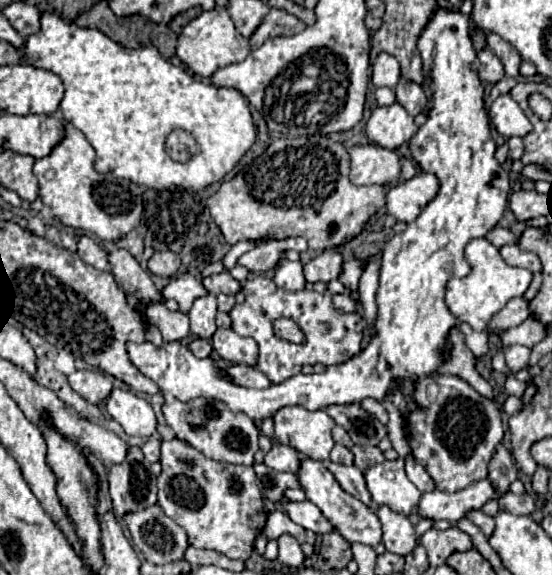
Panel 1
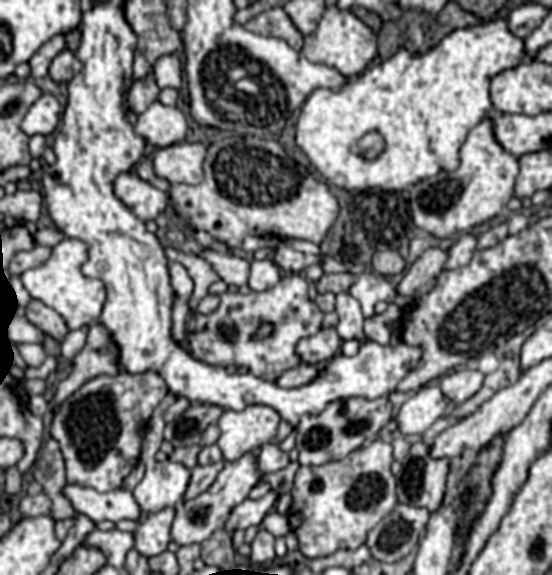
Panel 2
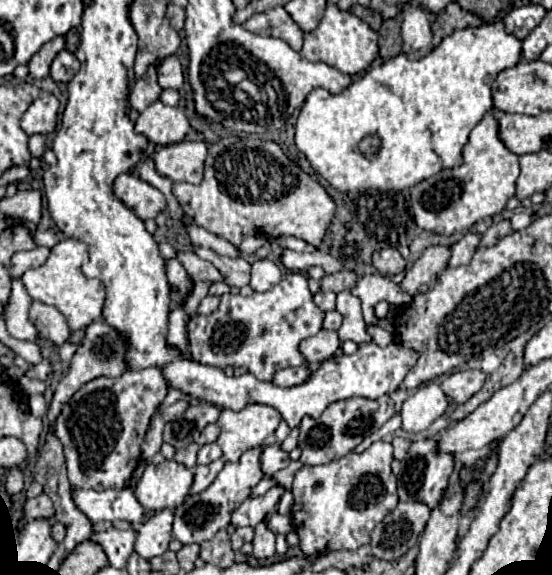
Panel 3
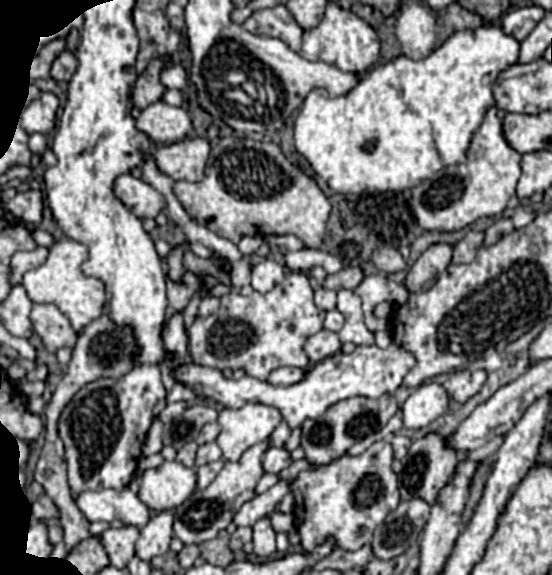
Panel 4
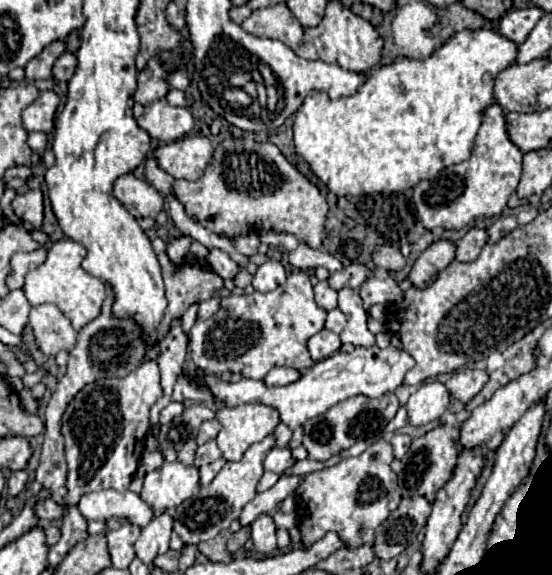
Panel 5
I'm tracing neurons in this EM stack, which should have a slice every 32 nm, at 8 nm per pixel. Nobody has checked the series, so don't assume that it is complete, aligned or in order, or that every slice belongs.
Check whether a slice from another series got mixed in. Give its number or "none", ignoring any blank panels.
none

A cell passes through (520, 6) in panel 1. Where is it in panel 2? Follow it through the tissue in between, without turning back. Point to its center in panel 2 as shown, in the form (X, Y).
(9, 24)

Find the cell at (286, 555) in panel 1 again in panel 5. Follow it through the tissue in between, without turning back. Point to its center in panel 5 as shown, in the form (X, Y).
(264, 532)

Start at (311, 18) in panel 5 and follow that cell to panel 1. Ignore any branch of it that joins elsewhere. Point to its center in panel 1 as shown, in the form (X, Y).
(246, 12)

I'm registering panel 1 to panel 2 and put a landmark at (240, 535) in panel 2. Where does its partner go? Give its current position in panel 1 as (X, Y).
(311, 535)

